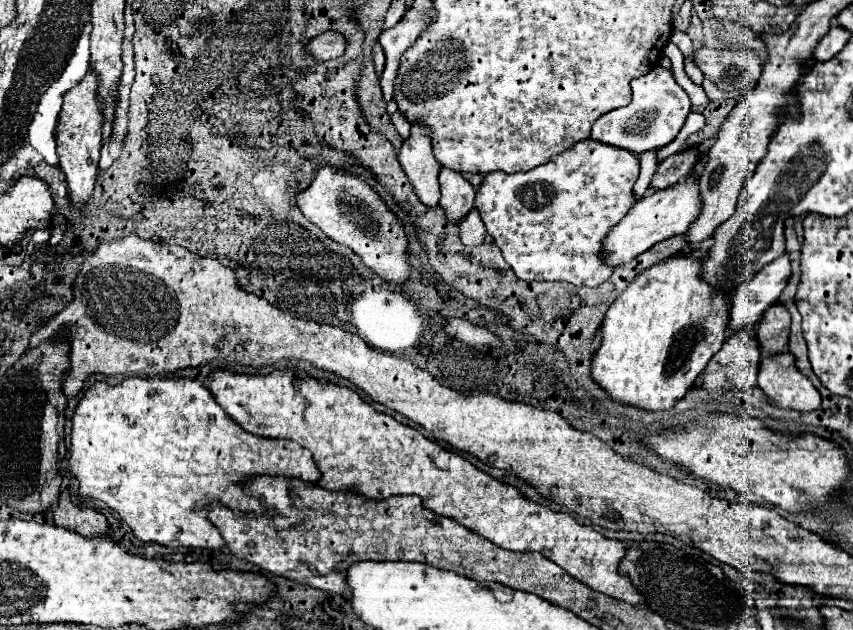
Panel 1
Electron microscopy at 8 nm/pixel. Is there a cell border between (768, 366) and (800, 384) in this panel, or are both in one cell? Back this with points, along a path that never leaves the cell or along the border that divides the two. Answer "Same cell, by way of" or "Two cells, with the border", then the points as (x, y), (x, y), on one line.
Same cell, by way of (781, 381)

